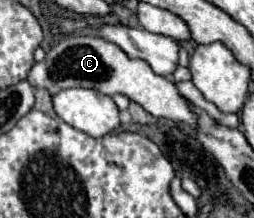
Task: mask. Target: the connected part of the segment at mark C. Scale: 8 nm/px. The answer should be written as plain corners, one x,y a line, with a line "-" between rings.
67,36
59,40
41,62
35,62
29,70
27,82
35,88
95,88
107,96
123,94
131,102
141,104
149,114
155,118
163,118
173,124
187,124
197,126
197,114
191,108
189,100
179,92
179,88
167,80
165,76
153,74
151,66
147,62
141,62
137,58
129,58
119,46
113,46
113,42
105,42
97,36

